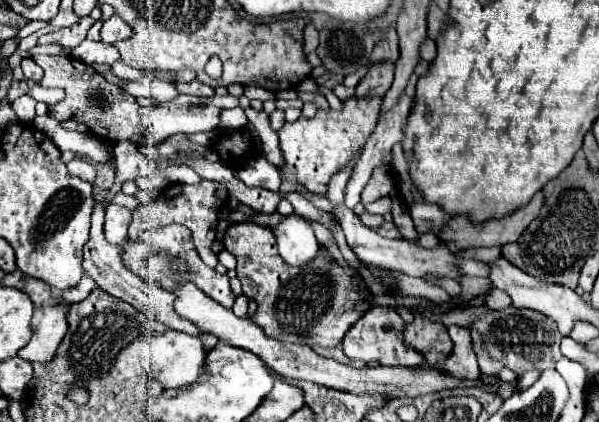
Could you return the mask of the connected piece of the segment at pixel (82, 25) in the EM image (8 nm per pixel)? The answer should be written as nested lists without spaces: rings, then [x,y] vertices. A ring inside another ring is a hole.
[[[91,16],[79,18],[79,20],[77,20],[73,26],[69,26],[69,28],[61,28],[61,30],[55,30],[55,32],[42,35],[39,40],[37,40],[37,44],[39,44],[39,46],[59,44],[59,46],[65,46],[65,48],[77,48],[77,46],[85,40],[85,36],[87,36],[87,32],[89,32],[89,28],[91,28],[93,24],[95,24],[95,20],[93,20]]]

